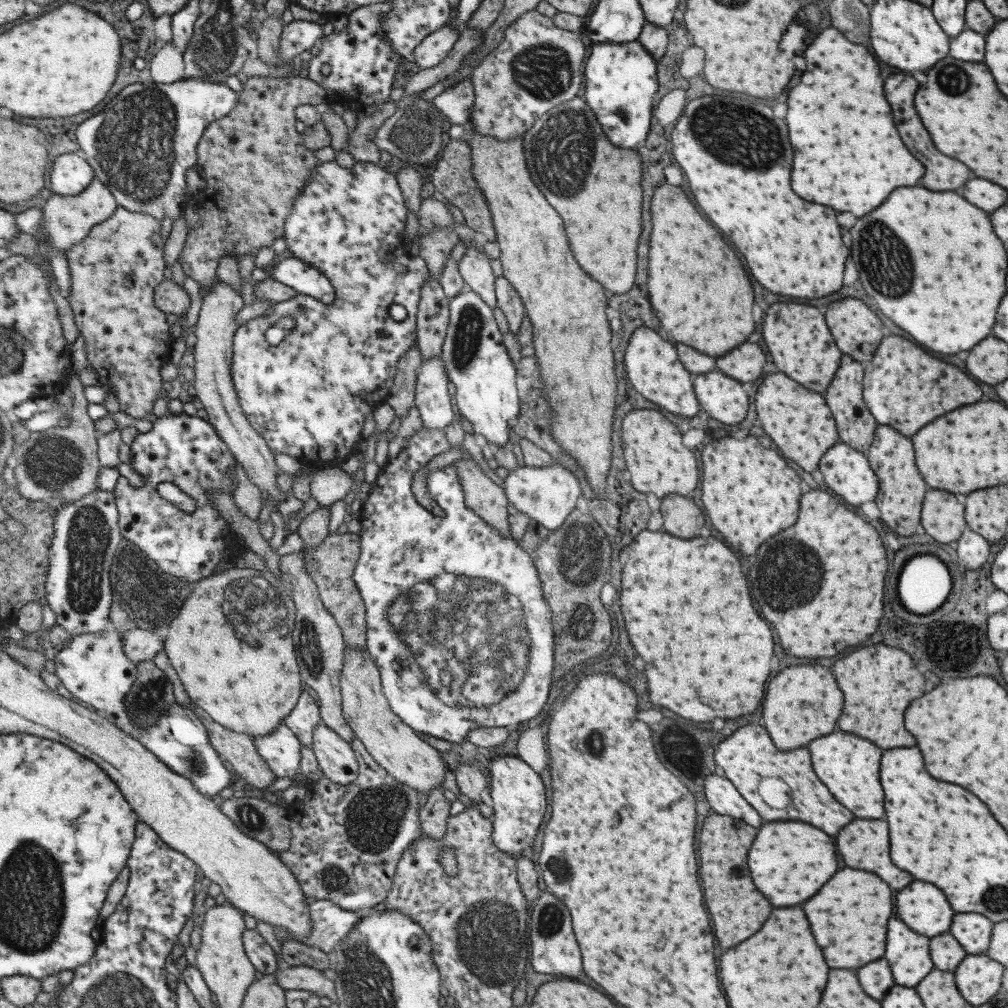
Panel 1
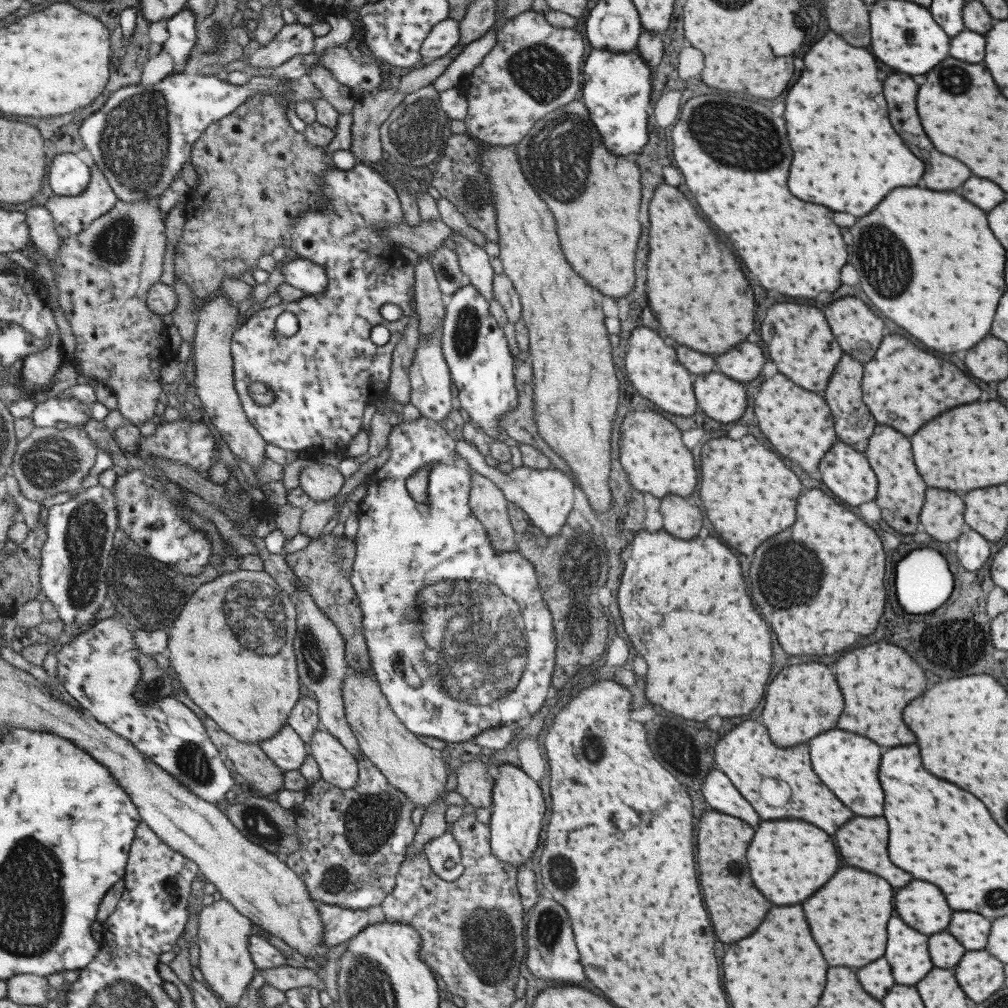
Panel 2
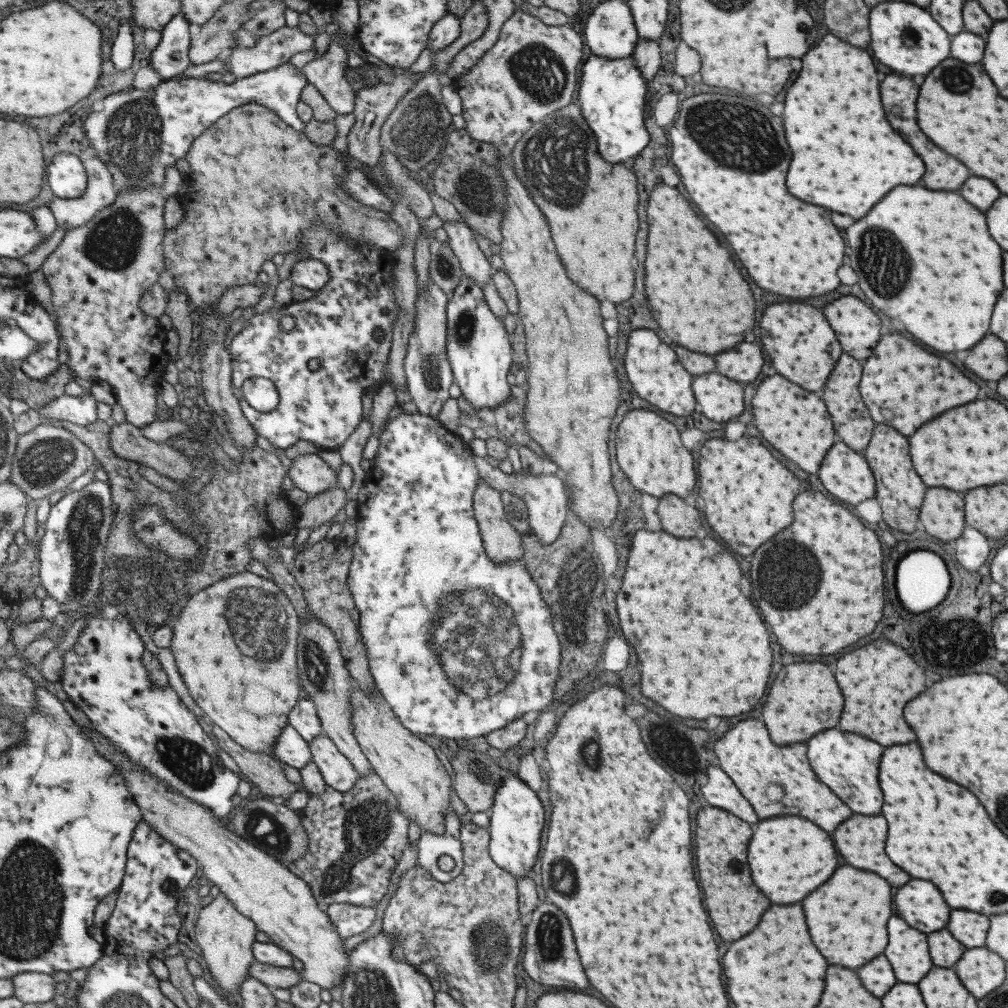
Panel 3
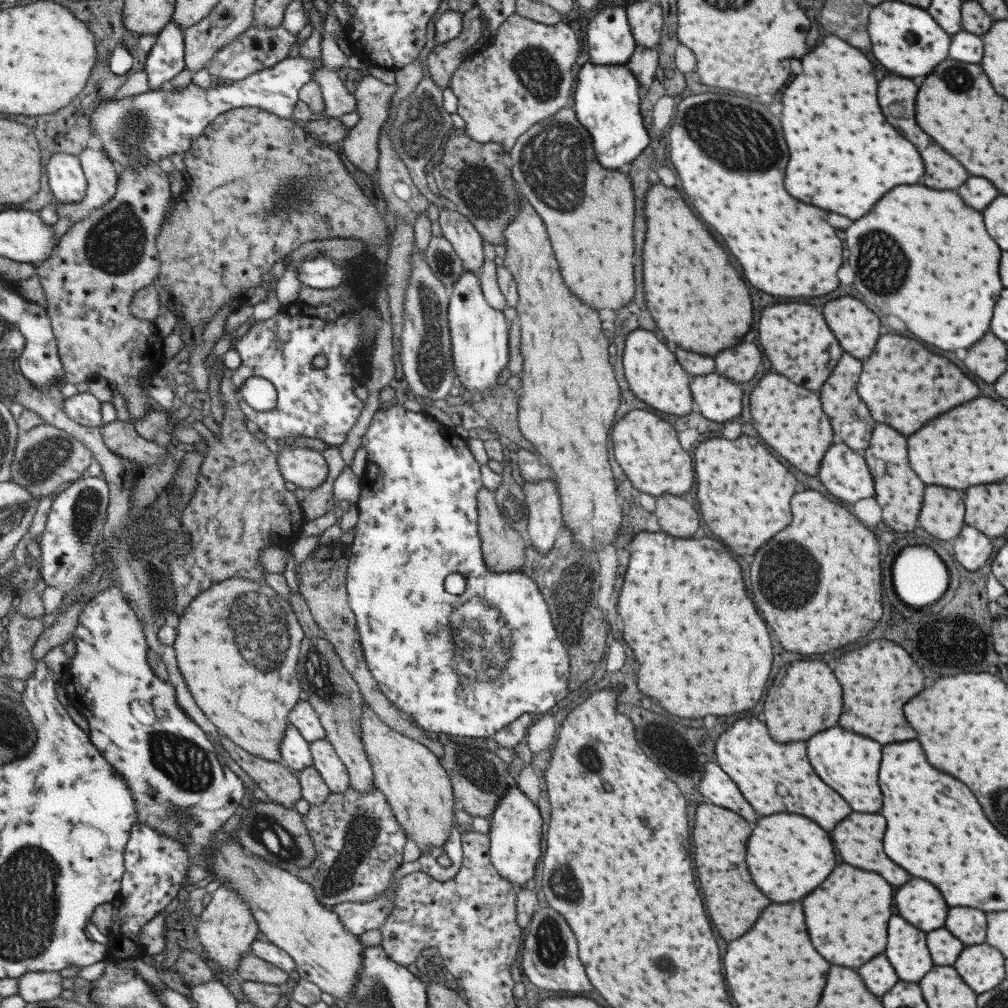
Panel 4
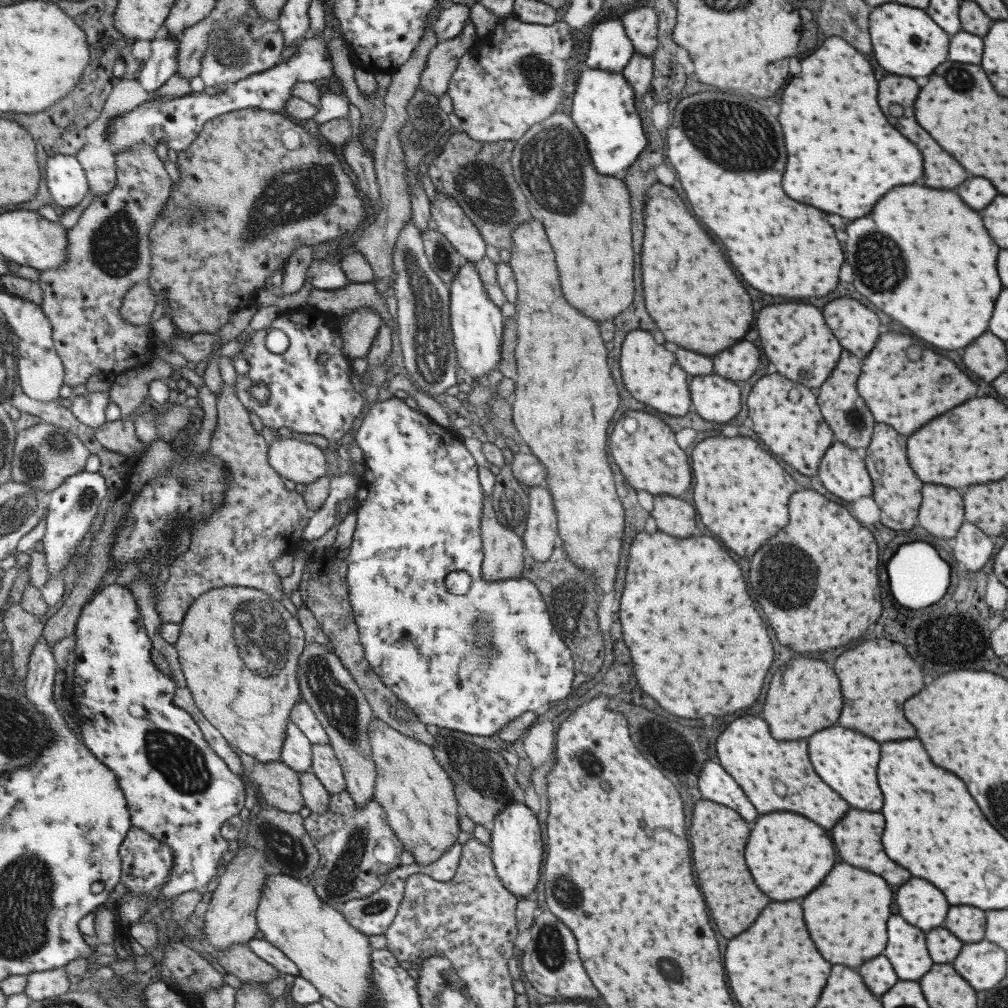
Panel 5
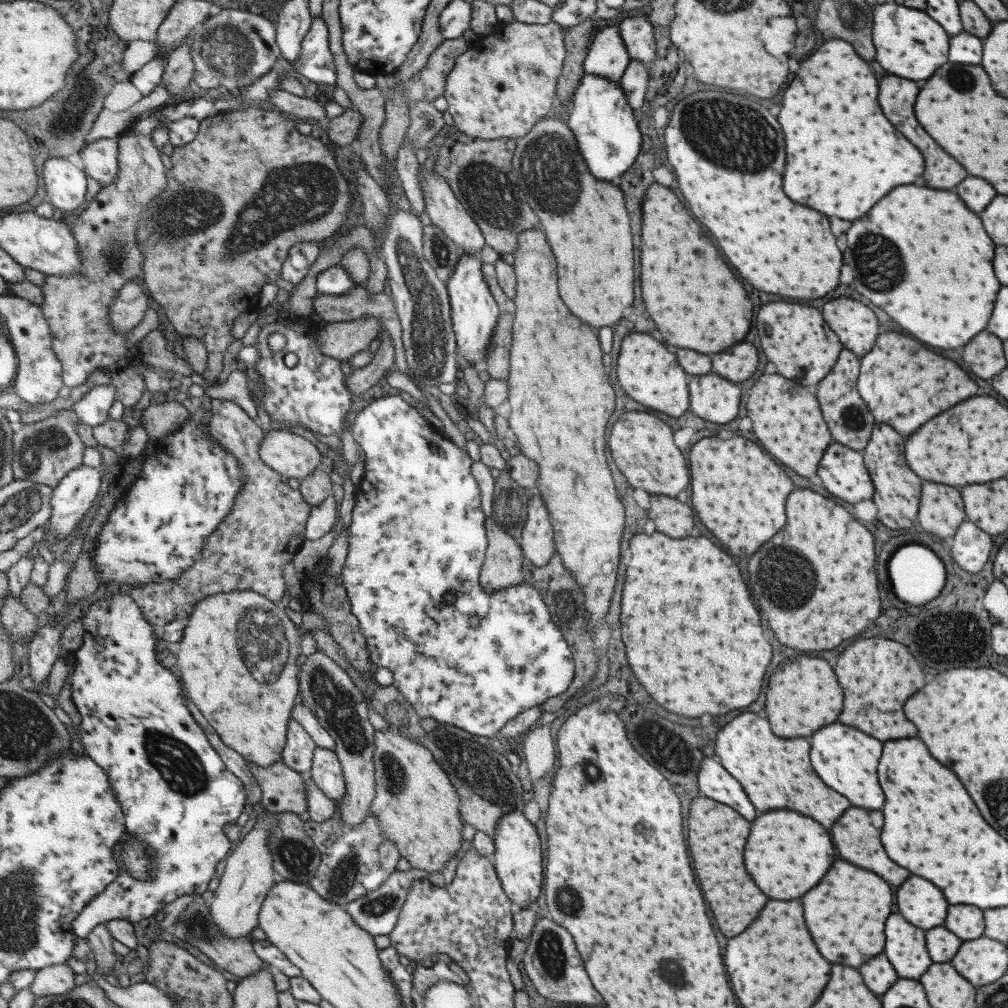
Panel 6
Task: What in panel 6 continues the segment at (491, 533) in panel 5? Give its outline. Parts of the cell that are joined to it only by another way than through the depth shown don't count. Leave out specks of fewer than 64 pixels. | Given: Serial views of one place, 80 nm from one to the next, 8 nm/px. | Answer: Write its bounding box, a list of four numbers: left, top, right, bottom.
[480,516,524,593]

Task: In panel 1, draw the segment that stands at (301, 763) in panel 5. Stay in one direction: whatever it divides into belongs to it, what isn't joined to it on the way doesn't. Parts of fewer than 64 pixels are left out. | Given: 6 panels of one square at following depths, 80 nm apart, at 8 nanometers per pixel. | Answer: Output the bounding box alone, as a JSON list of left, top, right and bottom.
[253,723,305,778]

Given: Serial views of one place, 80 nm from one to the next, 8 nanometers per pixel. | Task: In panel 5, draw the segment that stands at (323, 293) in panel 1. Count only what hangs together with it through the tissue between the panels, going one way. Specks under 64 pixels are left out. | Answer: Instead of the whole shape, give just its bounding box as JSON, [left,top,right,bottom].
[307,259,351,291]

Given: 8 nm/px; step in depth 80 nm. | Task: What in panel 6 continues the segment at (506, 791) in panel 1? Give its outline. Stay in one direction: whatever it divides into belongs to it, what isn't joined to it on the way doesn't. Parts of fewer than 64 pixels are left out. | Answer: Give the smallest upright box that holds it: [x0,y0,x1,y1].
[490,809,541,907]

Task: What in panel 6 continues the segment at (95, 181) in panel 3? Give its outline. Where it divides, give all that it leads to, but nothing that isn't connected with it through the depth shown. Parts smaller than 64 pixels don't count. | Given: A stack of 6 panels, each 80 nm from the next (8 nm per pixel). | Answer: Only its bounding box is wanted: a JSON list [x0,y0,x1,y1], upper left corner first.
[79,138,120,189]

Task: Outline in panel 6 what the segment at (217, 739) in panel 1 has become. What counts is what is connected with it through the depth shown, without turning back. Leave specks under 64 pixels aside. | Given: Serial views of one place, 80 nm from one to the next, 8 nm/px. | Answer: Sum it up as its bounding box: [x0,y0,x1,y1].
[248,760,308,814]

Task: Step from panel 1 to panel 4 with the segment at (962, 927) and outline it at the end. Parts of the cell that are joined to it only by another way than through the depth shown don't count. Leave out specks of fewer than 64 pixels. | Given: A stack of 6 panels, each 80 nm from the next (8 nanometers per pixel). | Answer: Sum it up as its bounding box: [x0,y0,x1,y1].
[945,908,986,946]

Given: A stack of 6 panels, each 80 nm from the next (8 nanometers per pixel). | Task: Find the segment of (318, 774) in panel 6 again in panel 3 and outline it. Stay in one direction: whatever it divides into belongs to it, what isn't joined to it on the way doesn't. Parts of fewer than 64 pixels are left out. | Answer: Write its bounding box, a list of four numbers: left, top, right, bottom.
[311,734,360,792]

